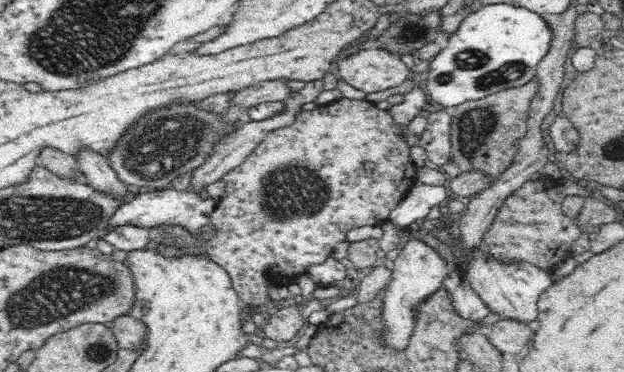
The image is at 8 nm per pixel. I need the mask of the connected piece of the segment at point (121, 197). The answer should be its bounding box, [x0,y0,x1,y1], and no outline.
[74,145,142,203]

